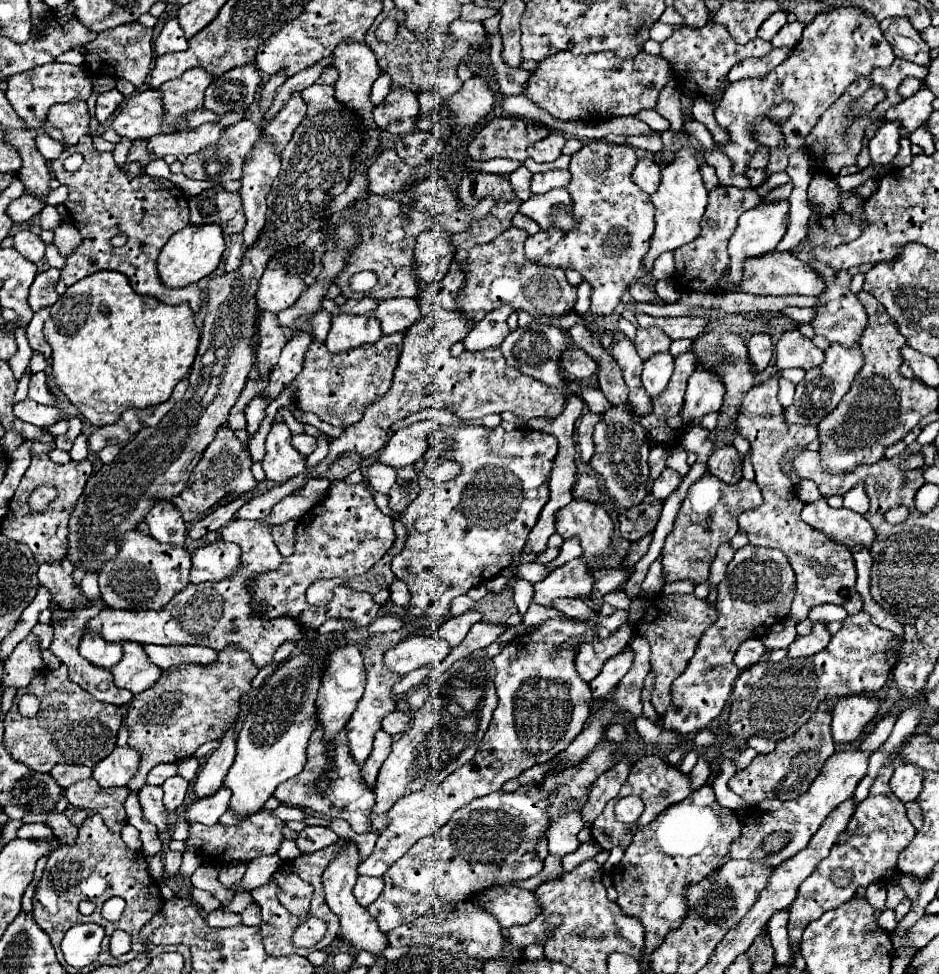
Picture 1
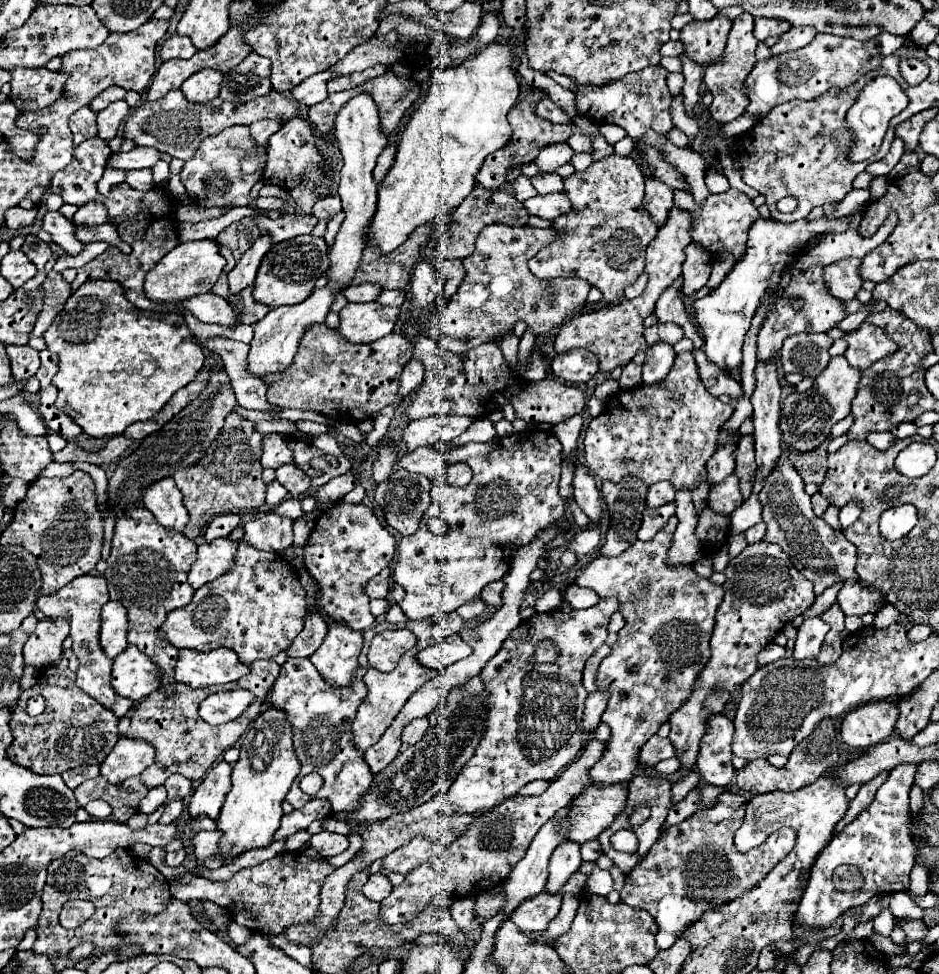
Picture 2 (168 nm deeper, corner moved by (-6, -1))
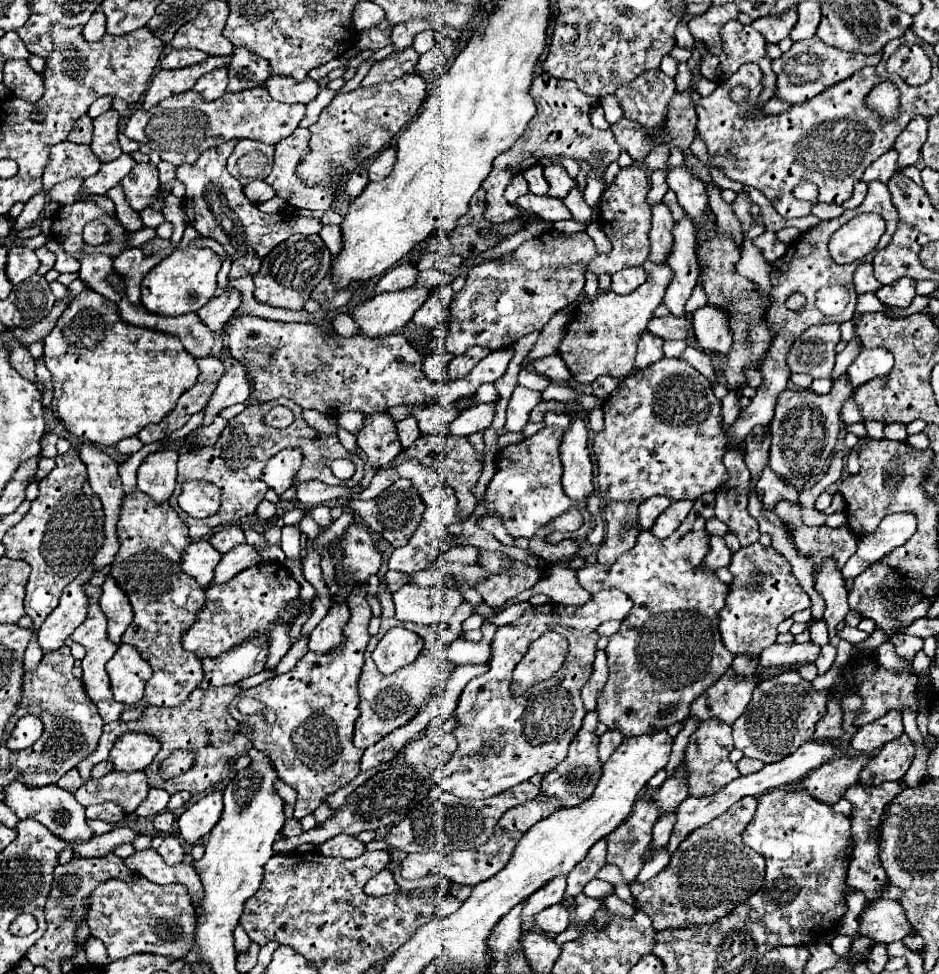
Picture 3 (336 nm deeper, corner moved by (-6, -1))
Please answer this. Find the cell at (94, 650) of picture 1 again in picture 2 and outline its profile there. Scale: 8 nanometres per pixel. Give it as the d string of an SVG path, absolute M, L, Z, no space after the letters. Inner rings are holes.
M108 601L102 607L102 629L100 629L100 645L104 653L114 659L128 647L128 619L126 609L120 603Z

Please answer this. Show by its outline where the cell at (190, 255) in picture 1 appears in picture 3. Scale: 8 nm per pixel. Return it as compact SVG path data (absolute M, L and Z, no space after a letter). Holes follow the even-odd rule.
M176 249L156 267L152 267L142 279L140 301L146 311L156 315L184 315L204 307L216 291L216 273L220 271L222 259L210 249Z

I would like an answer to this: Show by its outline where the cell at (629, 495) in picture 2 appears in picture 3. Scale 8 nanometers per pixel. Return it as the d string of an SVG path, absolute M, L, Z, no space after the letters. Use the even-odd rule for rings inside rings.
M610 503L604 509L606 539L596 553L596 561L602 565L612 565L618 555L634 547L638 531L638 505L636 503Z

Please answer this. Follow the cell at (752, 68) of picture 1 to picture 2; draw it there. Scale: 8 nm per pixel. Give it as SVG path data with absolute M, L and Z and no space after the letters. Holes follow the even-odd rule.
M792 27L790 31L786 31L780 41L770 49L772 51L772 57L780 55L780 53L786 53L786 51L794 51L794 49L800 49L800 47L806 47L816 35L816 29L812 27Z

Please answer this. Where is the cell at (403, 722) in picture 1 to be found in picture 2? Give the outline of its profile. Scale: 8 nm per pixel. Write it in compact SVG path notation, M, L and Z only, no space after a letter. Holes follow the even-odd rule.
M422 717L422 719L414 719L410 725L406 725L406 729L402 731L402 743L406 745L414 745L416 741L422 739L422 735L426 733L428 729L428 719Z

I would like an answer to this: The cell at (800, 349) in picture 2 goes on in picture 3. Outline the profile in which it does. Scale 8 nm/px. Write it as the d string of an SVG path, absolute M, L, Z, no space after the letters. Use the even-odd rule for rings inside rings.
M826 323L806 329L792 345L788 367L792 373L808 373L814 379L830 377L834 367L834 347L840 341L840 325Z

